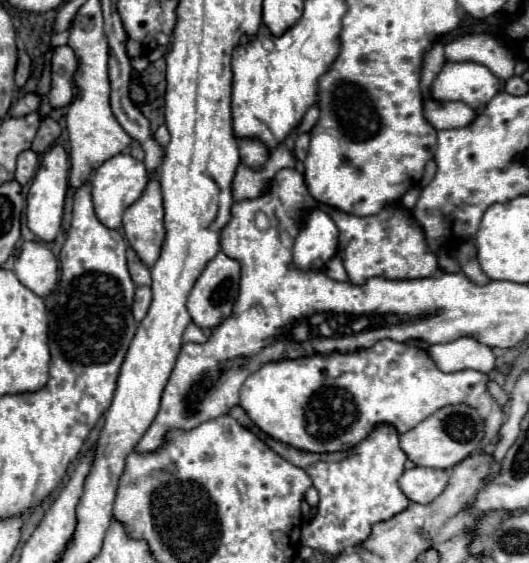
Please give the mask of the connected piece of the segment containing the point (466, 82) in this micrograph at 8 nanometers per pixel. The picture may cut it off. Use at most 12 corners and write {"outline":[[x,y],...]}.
{"outline":[[446,62],[434,100],[484,108],[500,78],[478,62]]}

